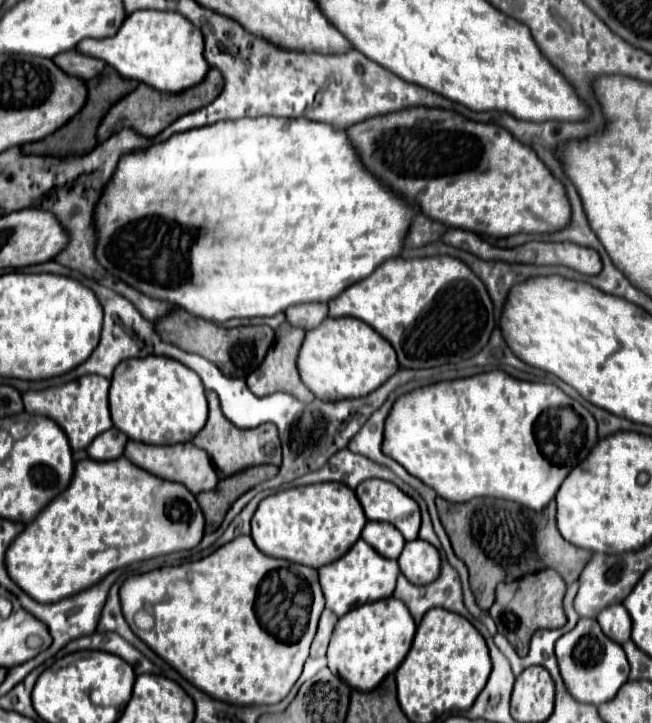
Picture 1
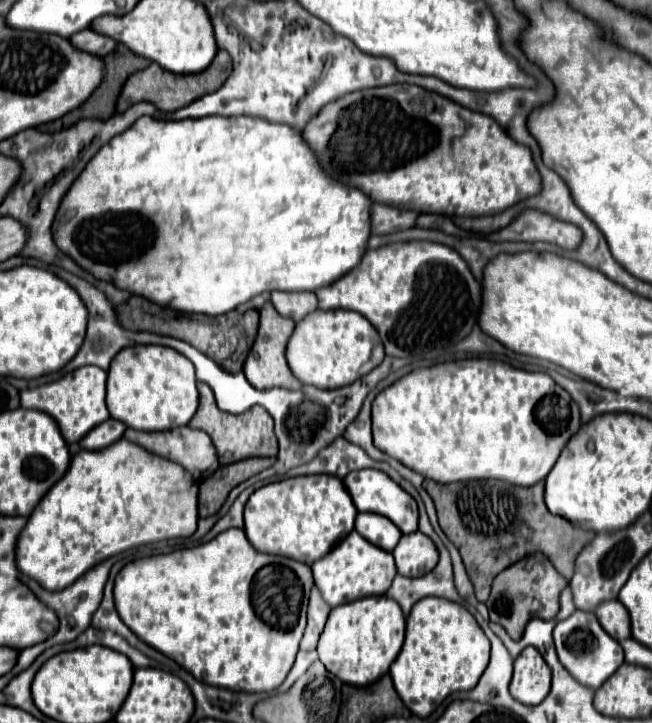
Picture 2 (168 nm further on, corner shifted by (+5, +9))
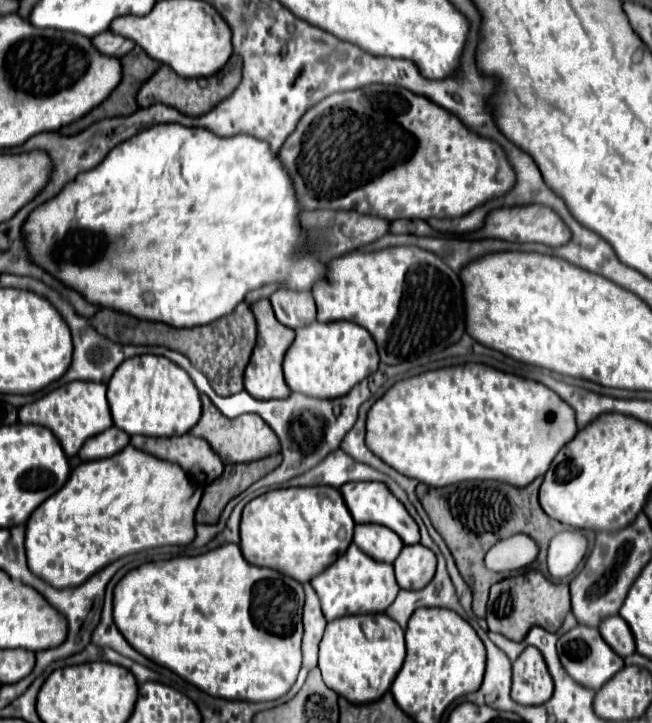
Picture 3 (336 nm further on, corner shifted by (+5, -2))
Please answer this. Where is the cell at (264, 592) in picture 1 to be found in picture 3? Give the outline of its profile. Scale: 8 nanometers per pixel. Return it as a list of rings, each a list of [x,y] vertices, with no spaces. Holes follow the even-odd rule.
[[[234,543],[198,557],[144,563],[114,589],[114,623],[136,651],[212,697],[240,701],[274,701],[294,685],[302,663],[302,607],[304,589],[296,579],[250,565]]]

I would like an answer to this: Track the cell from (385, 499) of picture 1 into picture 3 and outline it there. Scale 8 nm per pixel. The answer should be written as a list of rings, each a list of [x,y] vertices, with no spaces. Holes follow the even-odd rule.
[[[362,481],[362,483],[344,483],[340,487],[340,493],[354,517],[356,523],[378,523],[384,527],[390,527],[402,541],[404,545],[416,545],[420,541],[418,525],[406,511],[406,507],[388,491],[384,483],[378,481]]]

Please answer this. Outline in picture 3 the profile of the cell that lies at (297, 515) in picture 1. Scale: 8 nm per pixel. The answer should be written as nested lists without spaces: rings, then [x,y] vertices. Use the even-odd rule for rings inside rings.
[[[334,487],[274,489],[252,499],[242,511],[240,549],[248,563],[270,567],[306,583],[332,565],[352,543],[354,519]]]

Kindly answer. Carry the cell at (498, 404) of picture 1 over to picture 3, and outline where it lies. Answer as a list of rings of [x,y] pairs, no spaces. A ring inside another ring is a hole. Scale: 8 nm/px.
[[[468,363],[468,365],[458,365],[458,367],[446,367],[446,369],[436,369],[436,371],[428,371],[404,381],[398,381],[396,385],[392,385],[368,411],[368,421],[366,421],[366,443],[368,449],[378,455],[380,459],[384,459],[384,463],[388,463],[390,467],[394,467],[396,471],[400,471],[402,475],[408,475],[412,479],[418,479],[420,483],[426,483],[430,487],[448,487],[452,483],[462,483],[462,481],[472,481],[472,479],[496,479],[500,483],[508,483],[512,487],[526,487],[528,483],[532,483],[532,479],[546,475],[552,459],[558,455],[558,451],[576,435],[576,419],[574,419],[574,411],[572,407],[568,407],[568,403],[564,403],[552,389],[548,389],[546,385],[532,381],[532,379],[524,379],[524,377],[516,377],[510,373],[502,373],[498,369],[492,369],[488,365],[480,365],[480,363]]]

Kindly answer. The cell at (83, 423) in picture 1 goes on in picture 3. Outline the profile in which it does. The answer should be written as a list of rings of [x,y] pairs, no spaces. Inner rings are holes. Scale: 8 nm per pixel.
[[[72,381],[44,395],[42,399],[20,407],[20,423],[36,423],[48,427],[64,447],[68,457],[76,455],[82,443],[112,427],[112,417],[106,401],[106,383],[88,383],[88,381]]]

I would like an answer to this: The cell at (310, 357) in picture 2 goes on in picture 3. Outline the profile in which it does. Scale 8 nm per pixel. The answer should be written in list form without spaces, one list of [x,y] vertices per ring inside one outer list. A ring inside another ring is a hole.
[[[332,321],[332,323],[310,323],[308,327],[300,327],[296,329],[296,339],[290,345],[290,349],[286,351],[286,383],[292,391],[296,393],[304,393],[308,397],[342,397],[346,395],[356,383],[364,381],[368,375],[372,375],[378,369],[378,351],[376,351],[376,343],[372,339],[372,335],[368,331],[364,331],[364,327],[356,325],[356,323],[348,323],[348,321]]]

